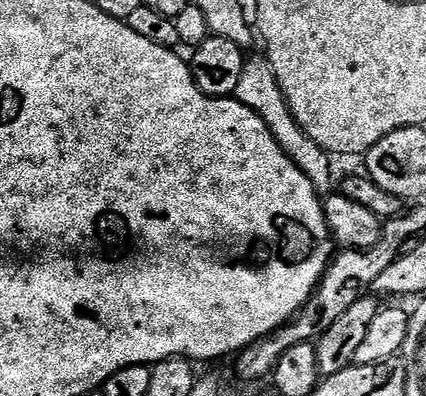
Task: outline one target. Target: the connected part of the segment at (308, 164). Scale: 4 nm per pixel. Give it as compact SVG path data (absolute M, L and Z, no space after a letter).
M249 56L245 60L244 70L242 76L238 78L238 87L234 97L246 107L250 107L250 111L254 111L260 116L262 123L266 123L266 127L270 127L270 135L274 135L278 147L282 147L282 151L286 155L290 155L292 162L308 176L310 183L314 183L317 193L328 195L333 192L334 181L332 185L330 154L322 147L318 147L318 143L314 143L314 139L310 139L310 135L306 135L306 131L302 131L302 127L294 119L294 115L282 95L282 87L276 81L274 67L268 61L267 56Z

